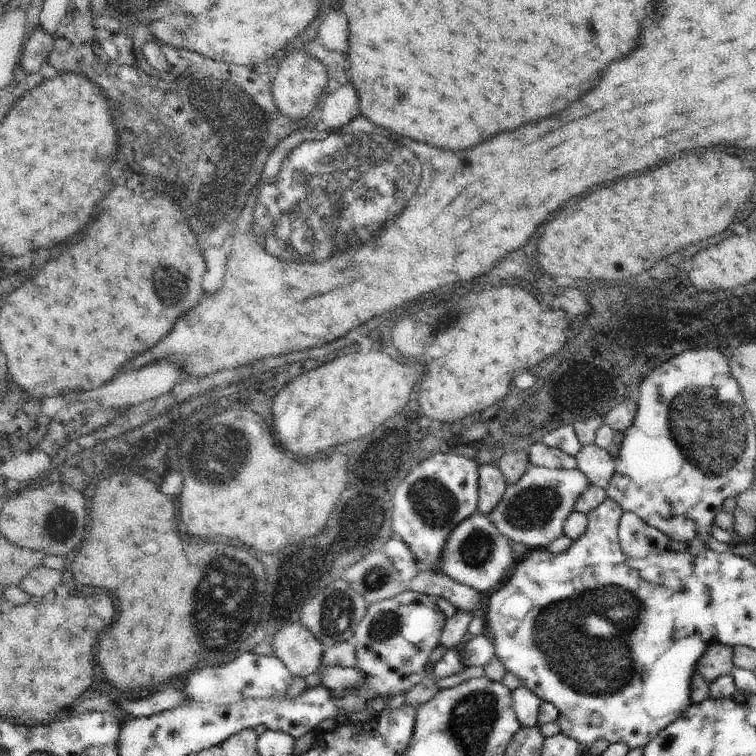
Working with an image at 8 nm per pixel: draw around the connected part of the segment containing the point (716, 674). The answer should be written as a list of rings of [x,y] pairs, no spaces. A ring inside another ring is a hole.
[[[715,644],[709,646],[703,656],[697,660],[695,664],[695,676],[699,676],[705,682],[713,682],[721,676],[727,676],[733,672],[733,648],[731,646],[723,646],[723,644]]]

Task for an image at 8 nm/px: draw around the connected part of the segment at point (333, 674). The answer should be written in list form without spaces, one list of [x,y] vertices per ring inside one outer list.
[[[331,666],[321,672],[321,686],[331,690],[335,698],[347,696],[351,690],[359,690],[365,682],[365,674],[357,668],[339,668]]]

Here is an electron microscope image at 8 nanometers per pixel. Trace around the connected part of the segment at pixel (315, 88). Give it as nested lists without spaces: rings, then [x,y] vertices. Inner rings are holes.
[[[305,50],[291,52],[281,64],[275,80],[271,82],[271,96],[279,110],[279,114],[287,120],[305,120],[313,114],[317,106],[317,98],[323,88],[327,88],[327,68],[323,68],[315,58],[311,58]]]

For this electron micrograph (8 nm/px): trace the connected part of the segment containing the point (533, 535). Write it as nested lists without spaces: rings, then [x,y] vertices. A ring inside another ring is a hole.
[[[531,468],[515,486],[507,486],[499,504],[487,514],[497,530],[513,542],[521,542],[527,550],[545,550],[553,540],[563,534],[563,524],[573,512],[579,496],[589,488],[589,480],[583,472],[575,470],[549,470]]]

